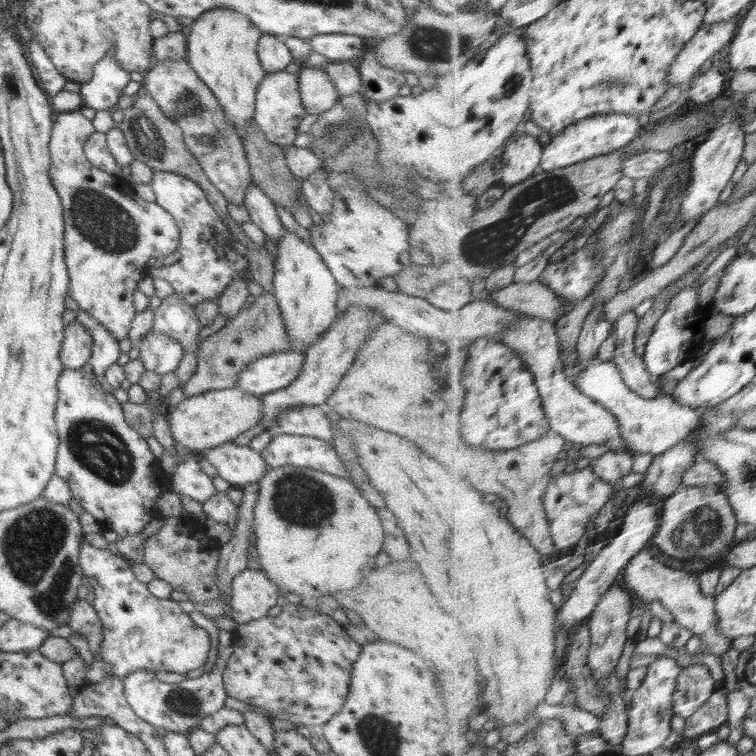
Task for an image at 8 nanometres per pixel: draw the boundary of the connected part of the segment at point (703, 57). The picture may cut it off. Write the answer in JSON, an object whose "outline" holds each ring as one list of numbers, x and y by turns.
{"outline":[[740,16,728,22,712,24,701,29,672,65,672,71,668,73,668,86,672,88,679,85,686,88,694,78,698,77,700,68,710,58,712,59,724,46,728,46,735,40,739,30,738,22,740,22]]}

